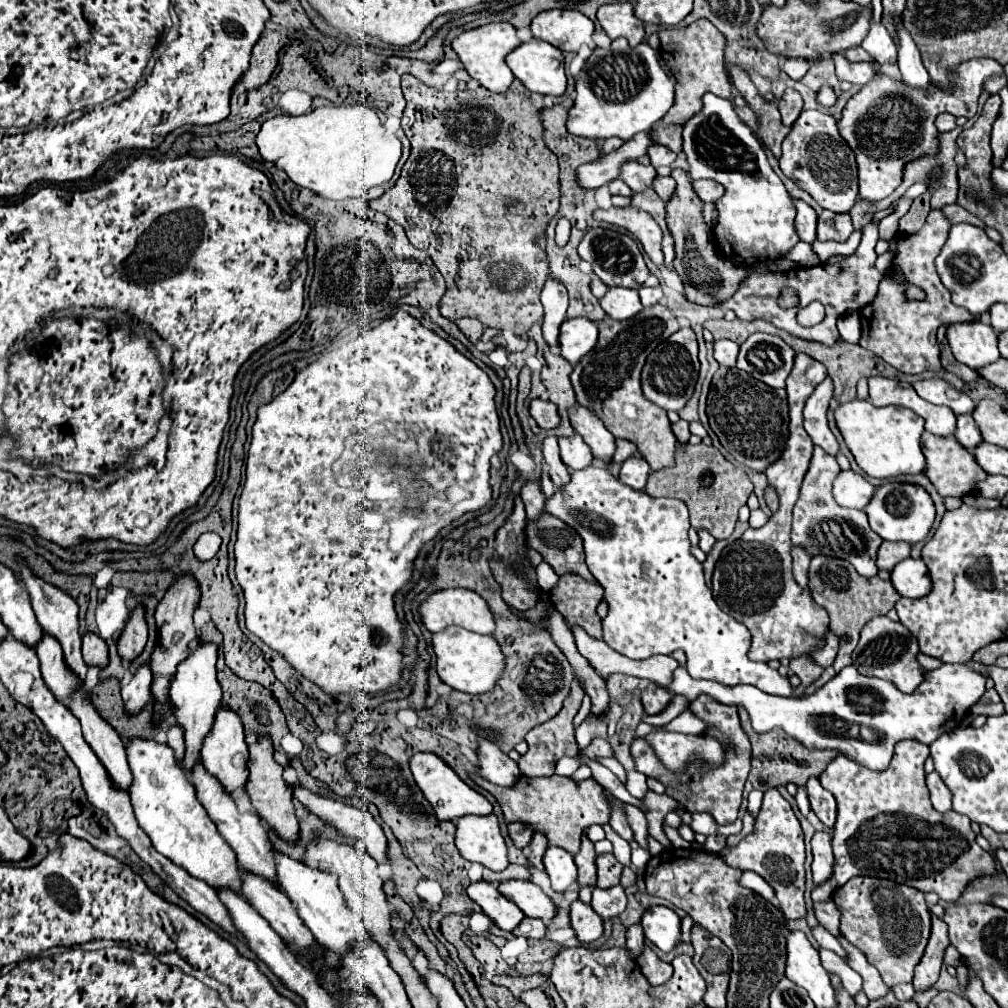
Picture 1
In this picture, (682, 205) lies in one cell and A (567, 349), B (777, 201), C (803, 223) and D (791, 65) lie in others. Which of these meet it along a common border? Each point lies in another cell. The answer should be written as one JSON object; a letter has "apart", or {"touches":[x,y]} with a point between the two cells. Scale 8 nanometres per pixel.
{"A":"apart","B":{"touches":[714,240]},"C":"apart","D":"apart"}

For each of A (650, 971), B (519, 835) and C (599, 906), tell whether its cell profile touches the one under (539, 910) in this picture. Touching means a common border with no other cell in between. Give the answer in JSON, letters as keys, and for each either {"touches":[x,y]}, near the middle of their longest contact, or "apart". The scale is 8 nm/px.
{"A":"apart","B":"apart","C":"apart"}

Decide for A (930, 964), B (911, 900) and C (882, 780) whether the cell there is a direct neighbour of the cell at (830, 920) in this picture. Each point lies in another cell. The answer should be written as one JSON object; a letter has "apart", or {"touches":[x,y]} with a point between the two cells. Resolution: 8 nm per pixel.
{"A":"apart","B":{"touches":[840,914]},"C":{"touches":[822,901]}}

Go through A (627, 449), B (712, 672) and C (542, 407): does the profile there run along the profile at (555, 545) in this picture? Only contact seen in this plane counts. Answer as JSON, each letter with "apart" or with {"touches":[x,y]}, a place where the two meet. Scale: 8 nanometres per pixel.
{"A":"apart","B":{"touches":[579,536]},"C":"apart"}

